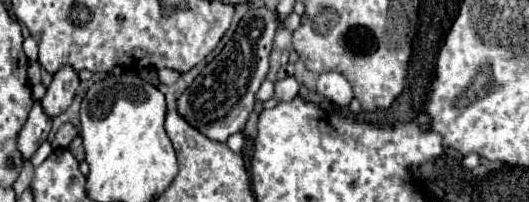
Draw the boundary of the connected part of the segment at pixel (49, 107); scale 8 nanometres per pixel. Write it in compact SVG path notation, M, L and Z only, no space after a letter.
M62 67L58 75L54 75L52 85L46 91L46 97L42 99L42 109L44 113L54 119L62 111L66 111L74 99L74 91L78 89L80 79L72 67Z

